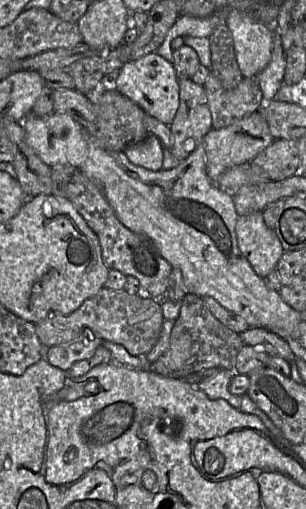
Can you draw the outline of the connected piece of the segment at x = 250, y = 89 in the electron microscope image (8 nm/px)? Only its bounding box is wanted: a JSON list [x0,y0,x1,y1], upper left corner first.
[204,72,265,128]

